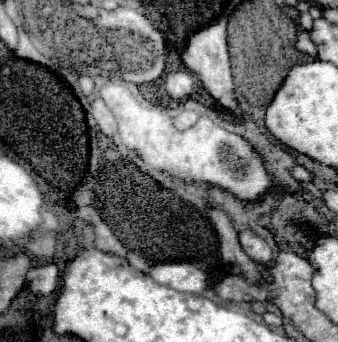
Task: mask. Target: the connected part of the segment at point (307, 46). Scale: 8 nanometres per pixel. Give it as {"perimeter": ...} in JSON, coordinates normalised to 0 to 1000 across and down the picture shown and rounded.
{"perimeter":[[[882,82],[882,117],[876,117],[876,140],[888,140],[888,152],[899,158],[917,158],[923,170],[941,170],[941,152],[935,152],[935,135],[929,123],[917,117],[911,94],[899,82]]]}

